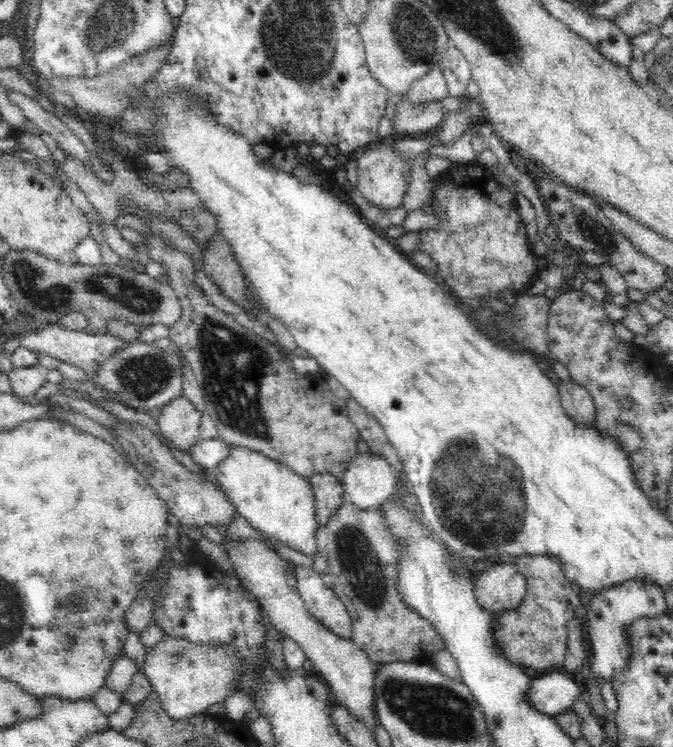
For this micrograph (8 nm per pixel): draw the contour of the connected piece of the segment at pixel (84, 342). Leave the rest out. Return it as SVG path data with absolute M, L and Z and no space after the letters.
M46 324L46 328L42 330L32 330L32 332L24 332L20 336L20 347L26 347L30 350L36 351L39 354L50 355L56 360L67 362L82 368L88 374L95 372L95 368L99 365L100 360L106 359L112 351L118 351L119 347L123 345L124 340L112 336L106 332L104 333L90 333L88 330L78 332L68 330L60 324Z

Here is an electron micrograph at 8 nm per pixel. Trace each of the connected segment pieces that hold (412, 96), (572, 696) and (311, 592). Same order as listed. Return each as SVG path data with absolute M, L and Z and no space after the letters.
M439 66L414 82L413 88L406 95L395 99L396 101L399 99L408 100L413 103L413 106L418 106L418 104L443 101L448 96L449 91L445 82L445 74Z
M560 670L534 674L527 687L527 700L531 708L548 716L559 715L570 709L582 693L575 677Z
M298 569L294 574L294 590L298 590L311 616L322 626L341 638L351 639L352 619L345 604L324 587L322 578L313 569Z

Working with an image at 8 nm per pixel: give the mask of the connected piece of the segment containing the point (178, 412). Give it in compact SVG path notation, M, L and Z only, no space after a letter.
M182 394L162 407L157 422L165 440L188 454L200 440L201 416L202 413Z

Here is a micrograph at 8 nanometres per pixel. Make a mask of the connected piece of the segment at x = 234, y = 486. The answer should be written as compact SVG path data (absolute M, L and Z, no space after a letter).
M233 445L229 446L228 456L216 466L215 472L226 497L256 531L298 553L309 557L318 555L317 503L308 479L294 474L281 462Z

